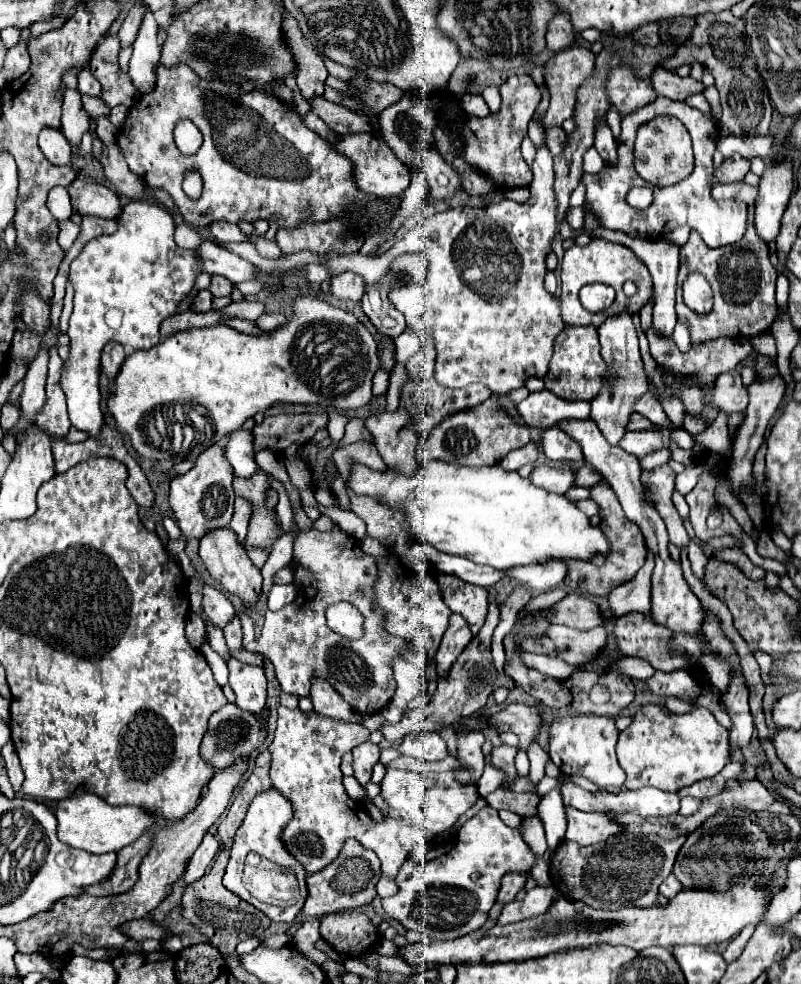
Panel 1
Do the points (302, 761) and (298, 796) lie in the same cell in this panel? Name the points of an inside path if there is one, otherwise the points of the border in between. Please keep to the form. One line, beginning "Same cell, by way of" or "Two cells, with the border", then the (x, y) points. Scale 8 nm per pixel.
Same cell, by way of (294, 779)

